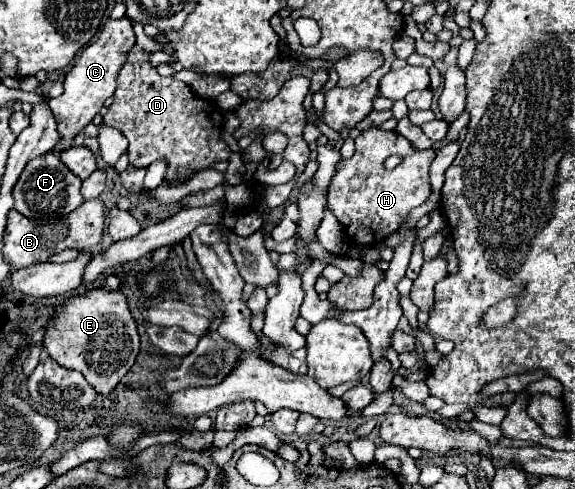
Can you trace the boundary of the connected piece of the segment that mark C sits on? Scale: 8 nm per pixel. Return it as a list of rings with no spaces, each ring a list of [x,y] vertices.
[[[128,16],[124,18],[108,18],[102,26],[102,32],[96,42],[86,46],[86,50],[80,54],[80,58],[74,62],[72,70],[66,74],[64,80],[64,94],[58,98],[50,98],[50,108],[56,114],[58,120],[58,132],[62,140],[54,146],[54,150],[62,152],[72,146],[74,136],[88,124],[92,118],[100,112],[104,106],[104,100],[114,94],[116,88],[116,76],[122,68],[122,62],[126,62],[126,54],[136,46],[136,36],[132,30],[132,20]]]

